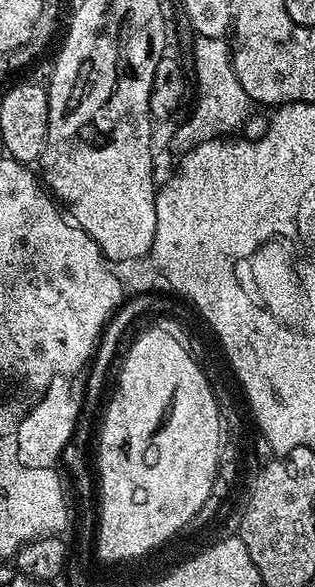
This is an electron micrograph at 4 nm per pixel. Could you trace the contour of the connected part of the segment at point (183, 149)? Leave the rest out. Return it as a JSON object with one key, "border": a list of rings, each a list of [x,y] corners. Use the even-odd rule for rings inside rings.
{"border":[[[195,35],[189,52],[194,59],[194,80],[198,83],[198,105],[194,108],[194,117],[191,118],[190,124],[176,129],[174,137],[170,140],[170,148],[178,152],[177,154],[188,153],[198,144],[221,137],[223,134],[233,133],[230,132],[233,128],[241,129],[252,115],[252,101],[248,98],[248,94],[244,94],[244,86],[240,86],[240,78],[236,78],[229,43],[220,38]]]}

